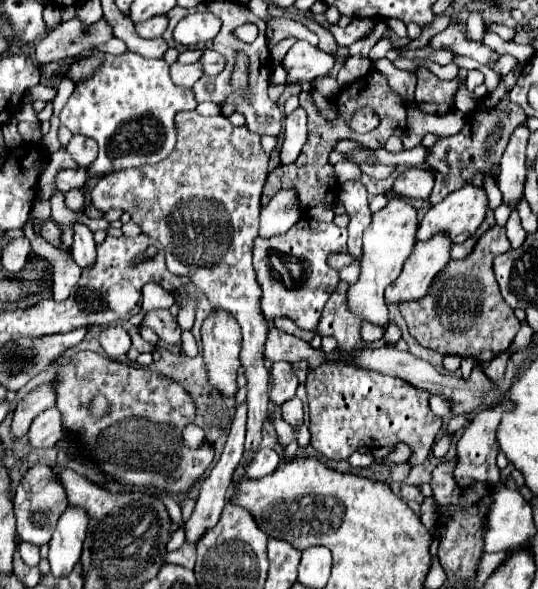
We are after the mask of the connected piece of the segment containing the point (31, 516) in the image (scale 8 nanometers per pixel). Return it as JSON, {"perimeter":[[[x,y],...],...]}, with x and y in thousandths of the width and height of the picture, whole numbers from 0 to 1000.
{"perimeter":[[[63,786],[59,793],[52,793],[45,810],[37,813],[37,823],[26,834],[26,878],[30,878],[30,902],[37,915],[71,929],[89,922],[104,895],[104,881],[112,881],[123,857],[126,857],[123,834],[100,793],[86,786]]]}

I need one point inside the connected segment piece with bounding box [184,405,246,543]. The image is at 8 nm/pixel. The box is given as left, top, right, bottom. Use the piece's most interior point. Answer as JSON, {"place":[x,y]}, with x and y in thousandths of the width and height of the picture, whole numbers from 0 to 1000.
{"place":[396,834]}

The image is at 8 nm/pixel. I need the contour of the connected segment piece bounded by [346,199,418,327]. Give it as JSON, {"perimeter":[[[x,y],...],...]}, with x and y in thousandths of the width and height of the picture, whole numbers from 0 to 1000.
{"perimeter":[[[729,338],[710,358],[691,365],[691,379],[677,392],[677,433],[669,450],[669,470],[662,480],[647,487],[643,518],[658,535],[673,538],[691,552],[725,552],[721,521],[714,514],[714,491],[736,474],[736,467],[743,467],[751,440],[758,440],[766,419],[773,416],[773,379],[773,355],[758,348],[751,338]]]}

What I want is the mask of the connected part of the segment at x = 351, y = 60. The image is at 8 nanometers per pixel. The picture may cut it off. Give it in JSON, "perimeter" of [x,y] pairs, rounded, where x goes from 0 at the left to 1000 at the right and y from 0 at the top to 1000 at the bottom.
{"perimeter":[[[651,93],[651,97],[639,104],[636,117],[628,121],[628,131],[625,131],[625,134],[628,134],[632,148],[639,148],[639,144],[651,141],[654,134],[665,134],[669,127],[684,124],[688,114],[691,114],[691,104],[688,104],[684,97],[677,97],[677,93]]]}

